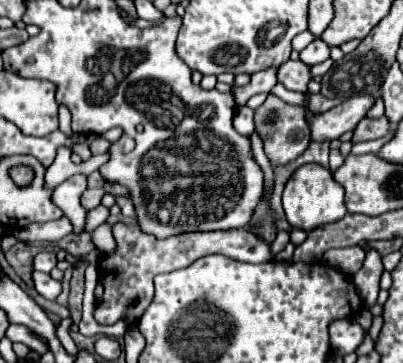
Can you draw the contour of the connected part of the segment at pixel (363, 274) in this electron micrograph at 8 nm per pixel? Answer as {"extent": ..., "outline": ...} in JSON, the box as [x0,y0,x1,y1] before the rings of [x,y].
{"extent":[353,250,383,306],"outline":[[[375,250],[367,252],[367,258],[363,262],[363,268],[357,272],[357,276],[353,278],[353,284],[359,292],[359,296],[363,298],[363,302],[367,306],[373,306],[377,302],[377,294],[379,294],[379,278],[383,272],[383,264],[381,264],[381,256]]]}

